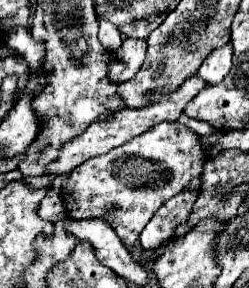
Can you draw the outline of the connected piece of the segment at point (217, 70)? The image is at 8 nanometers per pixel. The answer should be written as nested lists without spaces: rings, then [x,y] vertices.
[[[231,44],[217,48],[199,68],[199,76],[207,82],[207,84],[219,84],[225,74],[231,70],[231,58],[233,58],[233,50]]]

